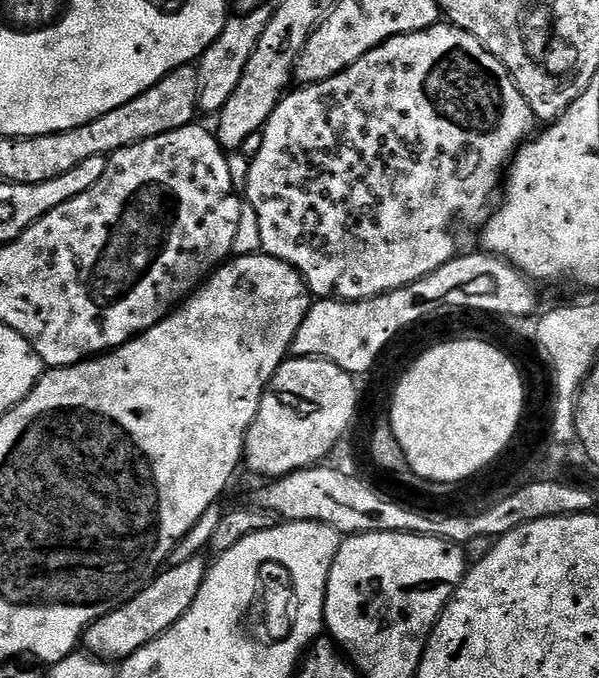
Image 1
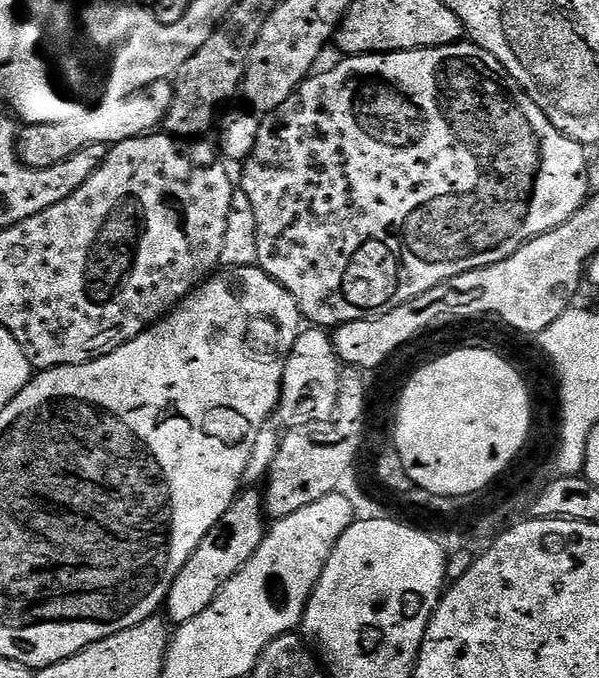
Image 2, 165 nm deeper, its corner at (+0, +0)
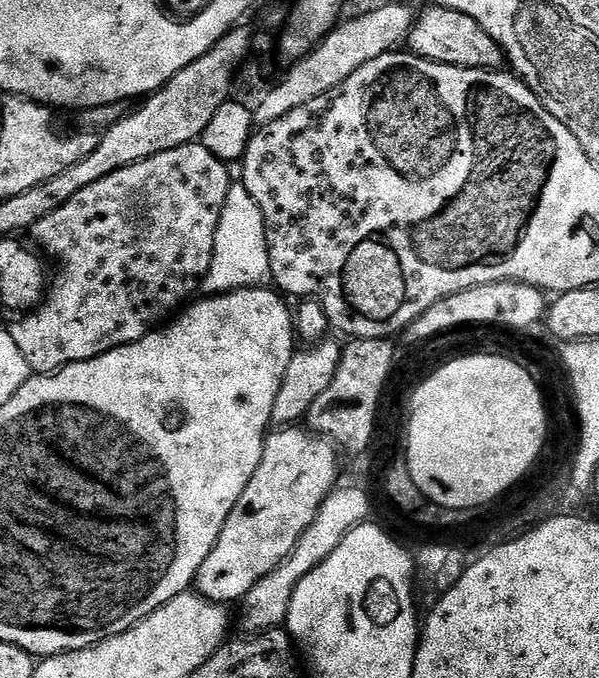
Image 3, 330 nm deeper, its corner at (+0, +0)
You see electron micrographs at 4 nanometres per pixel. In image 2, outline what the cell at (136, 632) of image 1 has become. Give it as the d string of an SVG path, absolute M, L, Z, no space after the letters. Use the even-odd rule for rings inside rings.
M256 490L241 491L227 514L217 522L214 530L210 530L210 534L206 534L206 538L202 538L198 550L194 550L186 566L182 566L166 601L167 619L173 625L179 626L190 622L190 618L198 618L198 614L202 614L202 610L209 608L214 598L218 598L222 586L226 586L226 582L230 582L230 578L234 578L234 574L250 562L266 535L264 520L266 508L261 493L259 496Z

